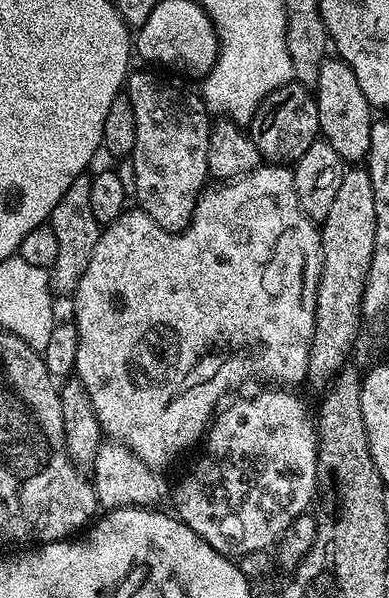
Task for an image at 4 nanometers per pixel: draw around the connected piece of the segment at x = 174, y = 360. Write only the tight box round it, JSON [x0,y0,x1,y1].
[72,163,322,467]

